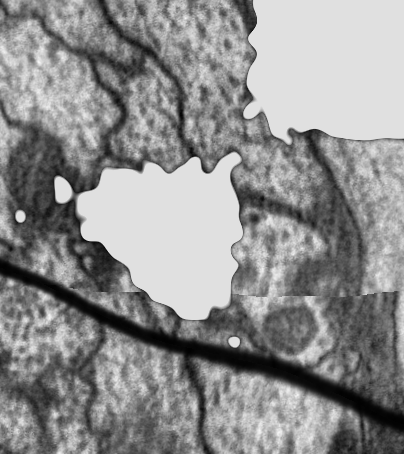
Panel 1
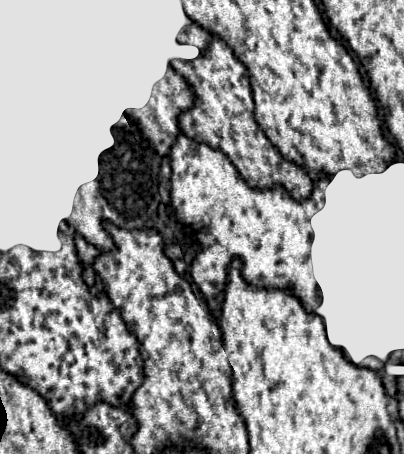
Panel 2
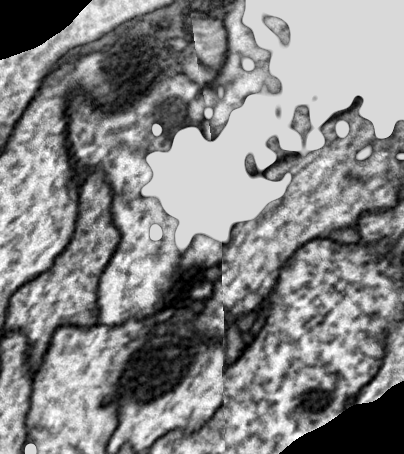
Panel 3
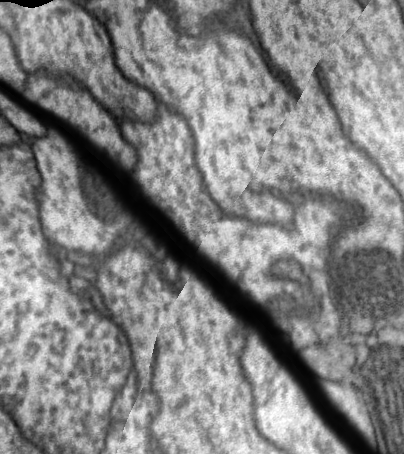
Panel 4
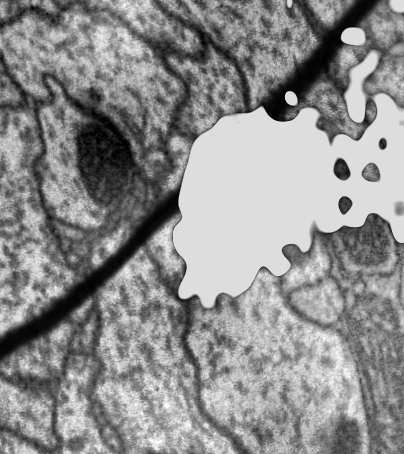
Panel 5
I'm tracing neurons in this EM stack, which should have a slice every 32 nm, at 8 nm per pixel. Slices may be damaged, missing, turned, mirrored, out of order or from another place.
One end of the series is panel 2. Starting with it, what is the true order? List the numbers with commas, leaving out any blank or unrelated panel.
2, 1, 3, 5, 4

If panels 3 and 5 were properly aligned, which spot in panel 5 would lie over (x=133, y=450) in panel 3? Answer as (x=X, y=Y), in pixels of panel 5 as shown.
(x=38, y=99)

